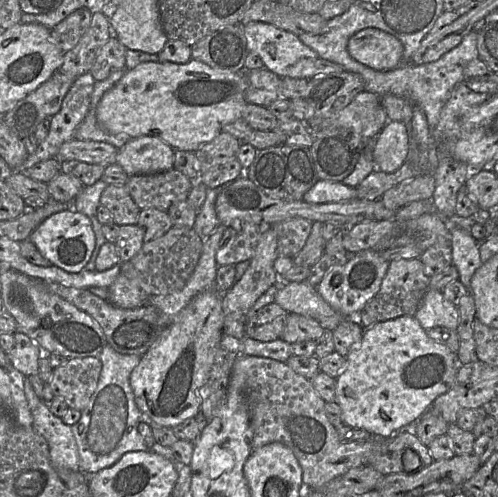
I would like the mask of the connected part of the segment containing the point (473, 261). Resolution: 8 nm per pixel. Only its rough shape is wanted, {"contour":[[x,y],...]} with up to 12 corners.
{"contour":[[442,218],[451,234],[452,265],[471,288],[482,265],[473,218]]}

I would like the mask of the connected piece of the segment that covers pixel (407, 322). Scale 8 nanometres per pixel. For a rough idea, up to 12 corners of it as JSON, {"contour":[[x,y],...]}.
{"contour":[[415,316],[365,328],[336,378],[345,425],[389,438],[459,363]]}

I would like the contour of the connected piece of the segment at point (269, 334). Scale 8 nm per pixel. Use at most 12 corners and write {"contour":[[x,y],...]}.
{"contour":[[272,302],[248,312],[247,337],[279,339],[289,313]]}

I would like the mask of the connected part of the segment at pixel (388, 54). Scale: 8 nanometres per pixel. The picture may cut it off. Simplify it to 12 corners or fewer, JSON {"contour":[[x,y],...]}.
{"contour":[[378,28],[352,35],[351,57],[377,71],[397,68],[404,47]]}

